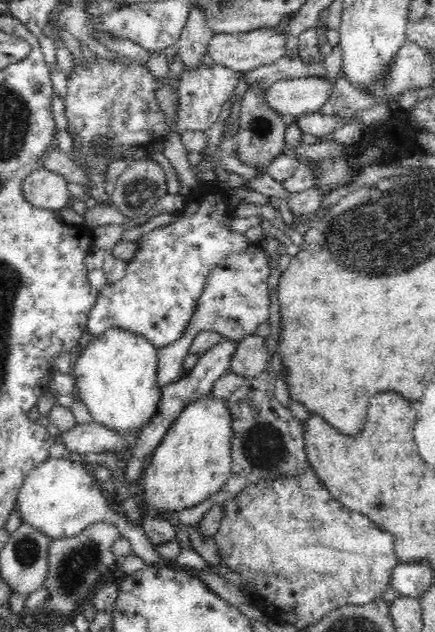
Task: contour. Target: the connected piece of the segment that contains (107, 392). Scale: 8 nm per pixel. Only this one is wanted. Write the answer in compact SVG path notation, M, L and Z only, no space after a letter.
M112 327L106 333L102 333L100 337L92 337L90 343L82 349L78 349L75 353L73 361L74 385L78 387L78 397L86 404L89 409L92 421L113 429L116 433L140 433L146 423L152 421L152 417L158 413L158 403L160 403L161 387L158 384L158 351L159 348L154 347L143 335L132 333L127 329Z

